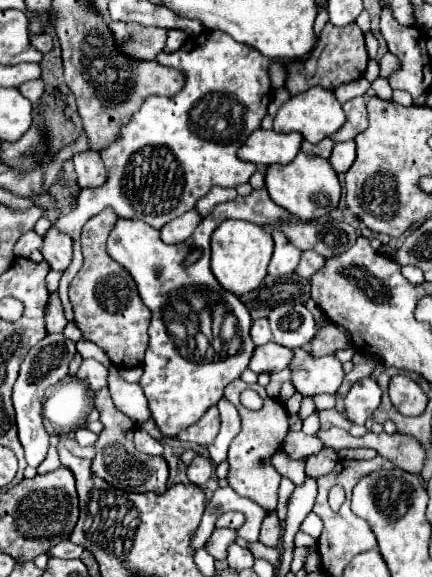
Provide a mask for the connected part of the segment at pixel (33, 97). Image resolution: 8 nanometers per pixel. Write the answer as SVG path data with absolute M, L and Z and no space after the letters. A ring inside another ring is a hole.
M36 79L36 81L28 81L28 83L20 85L18 89L26 99L30 99L34 105L38 105L38 101L40 101L40 97L44 93L44 83L42 83L42 79Z

